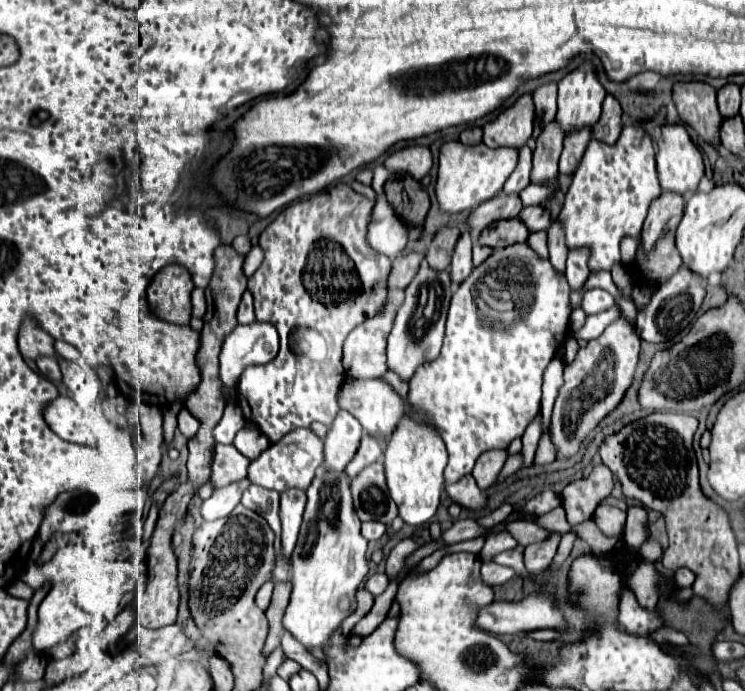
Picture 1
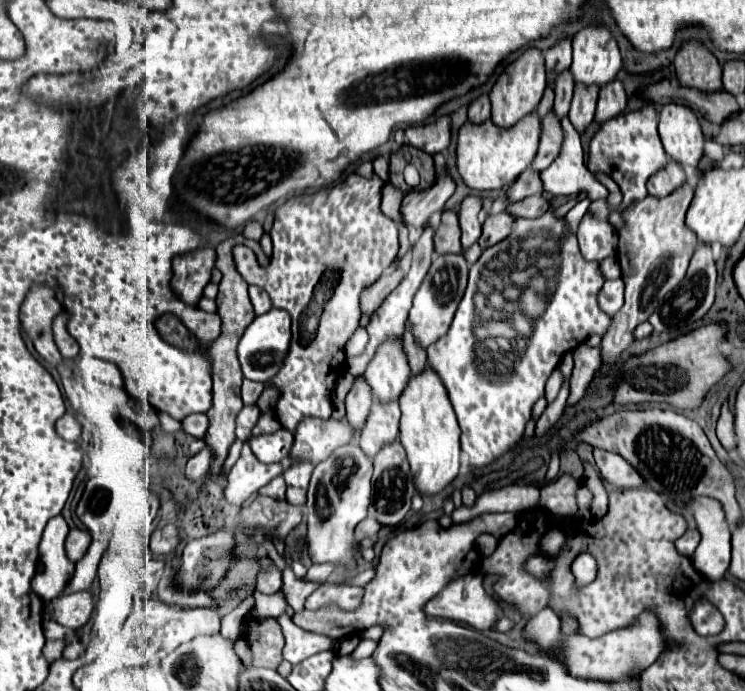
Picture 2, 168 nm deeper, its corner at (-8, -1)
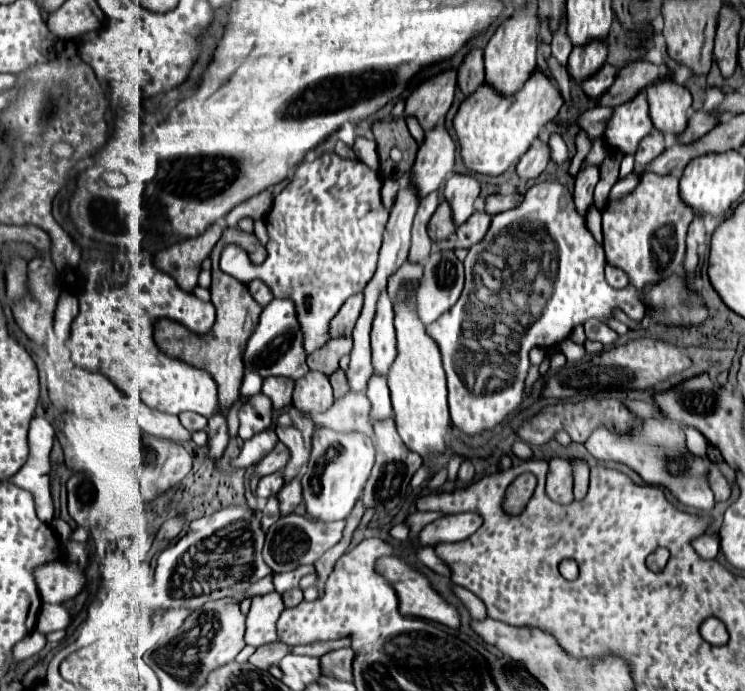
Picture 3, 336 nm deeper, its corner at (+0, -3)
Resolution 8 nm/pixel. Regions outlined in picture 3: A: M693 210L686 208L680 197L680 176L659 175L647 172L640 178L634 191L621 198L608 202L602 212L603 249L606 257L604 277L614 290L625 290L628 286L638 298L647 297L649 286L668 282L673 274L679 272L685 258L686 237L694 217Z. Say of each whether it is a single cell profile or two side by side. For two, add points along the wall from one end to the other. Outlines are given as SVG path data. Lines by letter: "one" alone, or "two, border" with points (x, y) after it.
A: two, border (606, 264), (620, 269), (625, 274), (628, 285)

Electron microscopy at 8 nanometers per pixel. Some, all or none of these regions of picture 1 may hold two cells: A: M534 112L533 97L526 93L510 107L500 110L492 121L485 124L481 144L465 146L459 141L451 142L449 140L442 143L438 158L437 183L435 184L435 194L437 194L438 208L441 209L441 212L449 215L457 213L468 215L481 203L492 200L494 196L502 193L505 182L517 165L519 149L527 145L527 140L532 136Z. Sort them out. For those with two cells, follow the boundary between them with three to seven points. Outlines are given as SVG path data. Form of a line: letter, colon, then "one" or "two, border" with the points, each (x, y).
A: two, border (482, 142), (486, 147), (513, 147), (518, 151)

